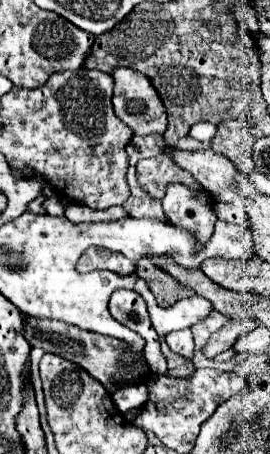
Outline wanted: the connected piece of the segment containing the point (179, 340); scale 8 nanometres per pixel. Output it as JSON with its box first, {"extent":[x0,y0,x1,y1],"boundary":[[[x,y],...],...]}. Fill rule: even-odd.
{"extent":[165,329,193,359],"boundary":[[[181,329],[181,331],[171,331],[165,335],[165,341],[171,351],[181,355],[183,359],[193,359],[193,335],[191,329]]]}

